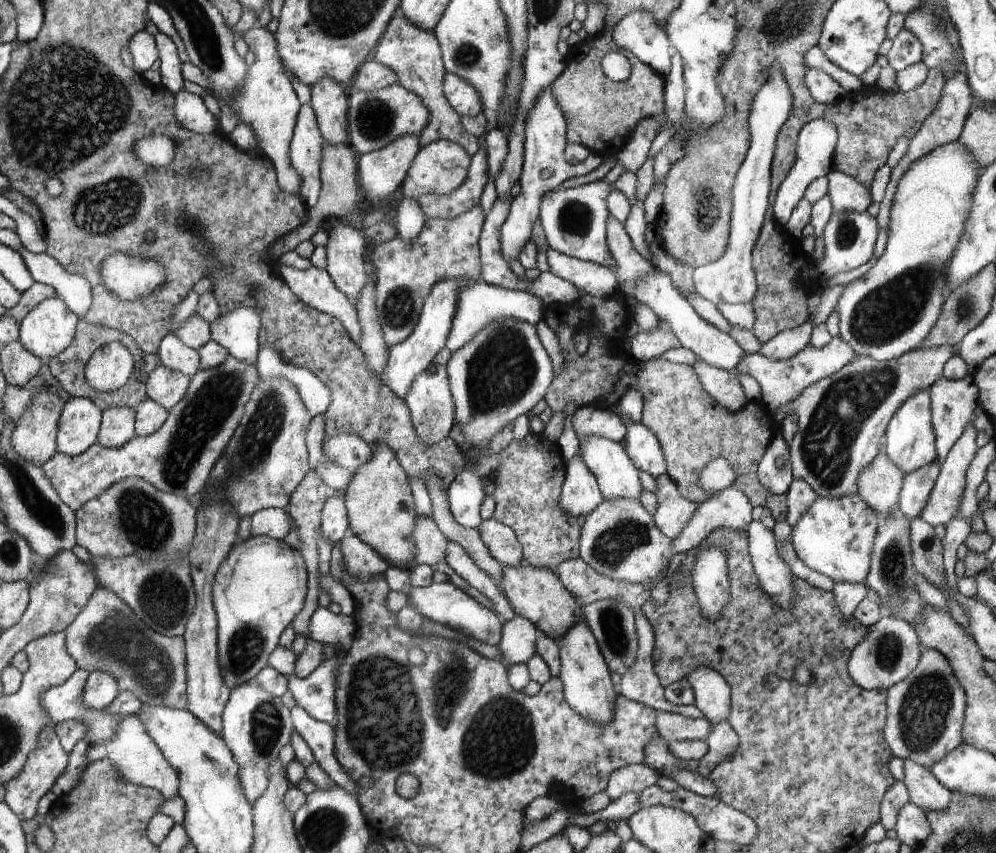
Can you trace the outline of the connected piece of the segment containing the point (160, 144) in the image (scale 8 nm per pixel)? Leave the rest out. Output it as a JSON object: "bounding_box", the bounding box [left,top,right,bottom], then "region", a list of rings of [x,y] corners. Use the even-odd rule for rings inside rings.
{"bounding_box":[132,135,174,169],"region":[[[152,135],[140,138],[134,142],[132,152],[136,156],[136,163],[141,163],[152,169],[164,168],[171,160],[174,147],[169,143],[167,136]]]}

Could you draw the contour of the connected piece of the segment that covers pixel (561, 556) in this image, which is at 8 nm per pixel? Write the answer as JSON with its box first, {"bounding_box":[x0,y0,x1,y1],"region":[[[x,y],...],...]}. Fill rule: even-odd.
{"bounding_box":[489,430,581,572],"region":[[[531,430],[526,438],[514,440],[497,454],[500,465],[495,469],[489,491],[494,497],[495,509],[493,517],[502,524],[514,530],[522,546],[523,558],[534,568],[548,568],[556,572],[556,566],[564,560],[576,560],[579,557],[579,542],[581,539],[581,527],[578,518],[570,516],[568,512],[562,512],[558,502],[562,494],[562,485],[565,479],[565,461],[557,444],[548,442],[543,434],[534,436]]]}

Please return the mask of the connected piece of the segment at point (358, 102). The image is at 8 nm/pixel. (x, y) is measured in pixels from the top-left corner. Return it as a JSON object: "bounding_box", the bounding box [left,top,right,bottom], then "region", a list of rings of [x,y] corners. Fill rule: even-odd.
{"bounding_box":[348,83,428,155],"region":[[[400,83],[372,92],[353,87],[348,87],[348,91],[348,145],[353,147],[358,155],[380,150],[400,136],[418,136],[428,124],[428,108],[422,104],[419,96],[406,90]]]}

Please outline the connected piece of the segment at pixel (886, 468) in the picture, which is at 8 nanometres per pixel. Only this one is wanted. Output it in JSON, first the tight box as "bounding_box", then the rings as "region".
{"bounding_box":[857,448,904,519],"region":[[[881,448],[874,462],[860,472],[857,492],[882,519],[899,509],[898,499],[904,476],[883,450]]]}

